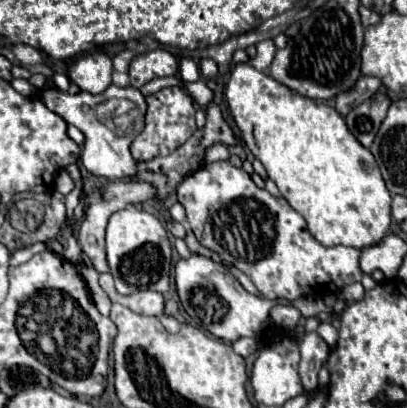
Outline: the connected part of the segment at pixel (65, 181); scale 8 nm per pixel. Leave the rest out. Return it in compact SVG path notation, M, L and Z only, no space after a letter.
M64 168L59 170L59 174L55 176L54 186L64 196L68 195L75 188L74 182Z

